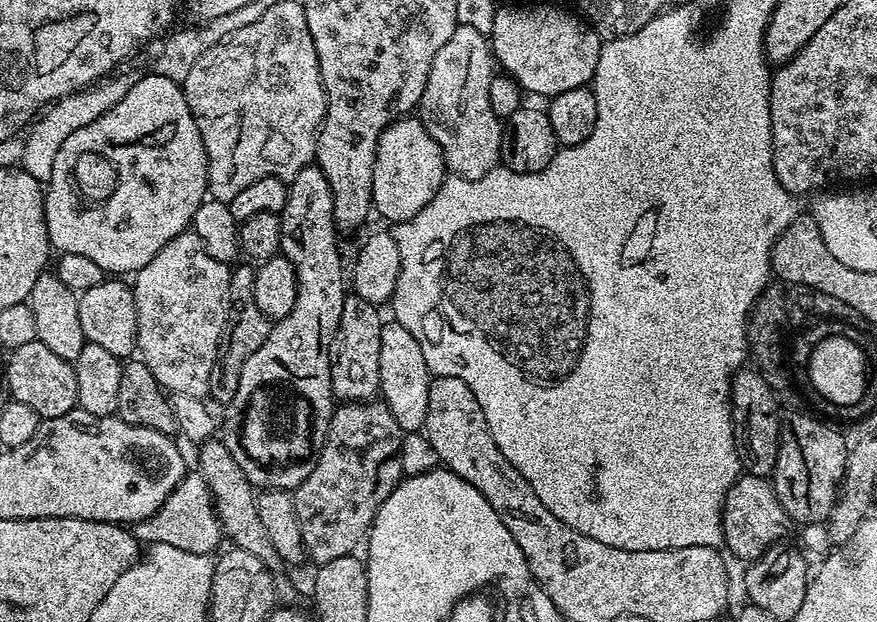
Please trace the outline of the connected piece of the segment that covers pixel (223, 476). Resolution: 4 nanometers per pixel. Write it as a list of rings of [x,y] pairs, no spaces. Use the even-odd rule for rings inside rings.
[[[220,438],[205,440],[199,445],[198,452],[200,452],[198,474],[204,479],[208,493],[212,495],[212,504],[216,507],[216,517],[220,519],[223,535],[227,539],[228,536],[232,539],[231,547],[246,550],[246,554],[254,554],[254,558],[258,558],[258,562],[262,562],[262,566],[266,566],[266,570],[272,573],[276,598],[281,605],[295,605],[296,588],[292,585],[291,578],[286,573],[280,572],[285,571],[286,565],[282,558],[278,558],[278,550],[274,550],[274,542],[270,542],[262,518],[258,518],[257,493],[254,491],[254,485],[246,478],[246,474],[242,474],[242,466],[234,462],[230,450],[226,450],[224,441]]]

